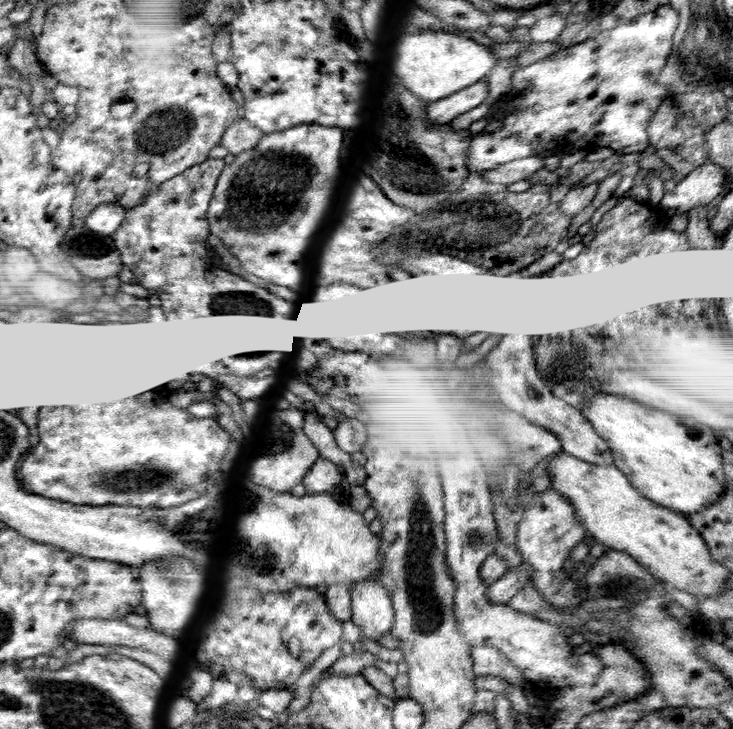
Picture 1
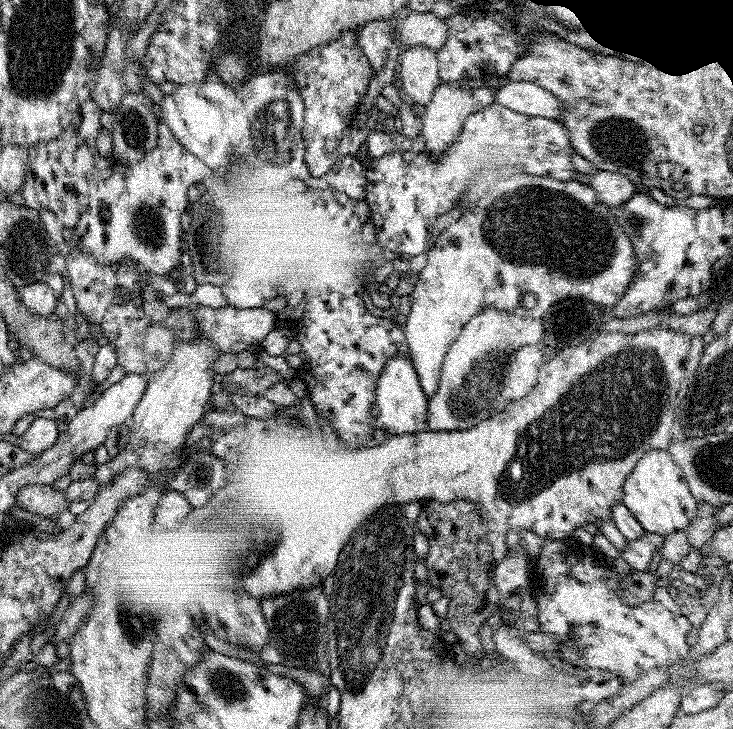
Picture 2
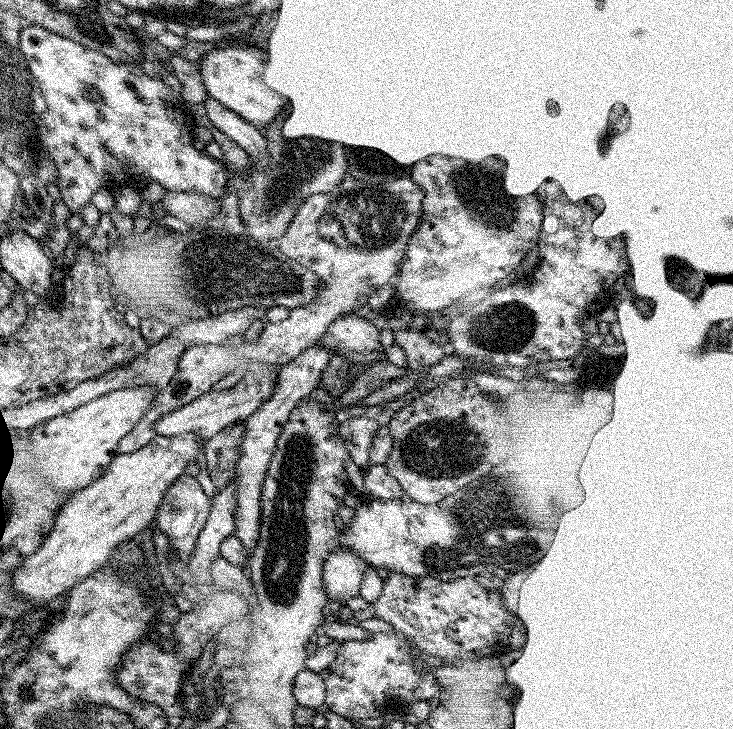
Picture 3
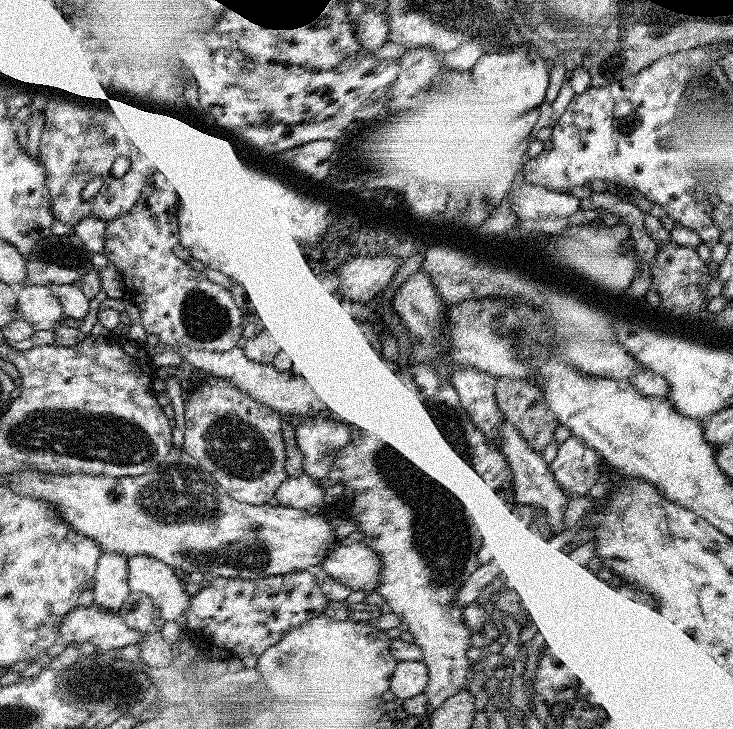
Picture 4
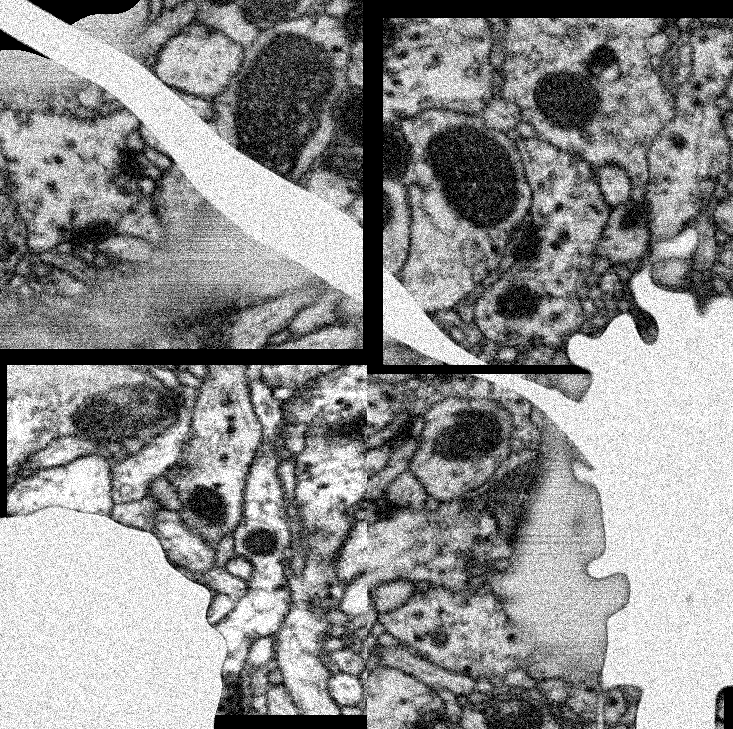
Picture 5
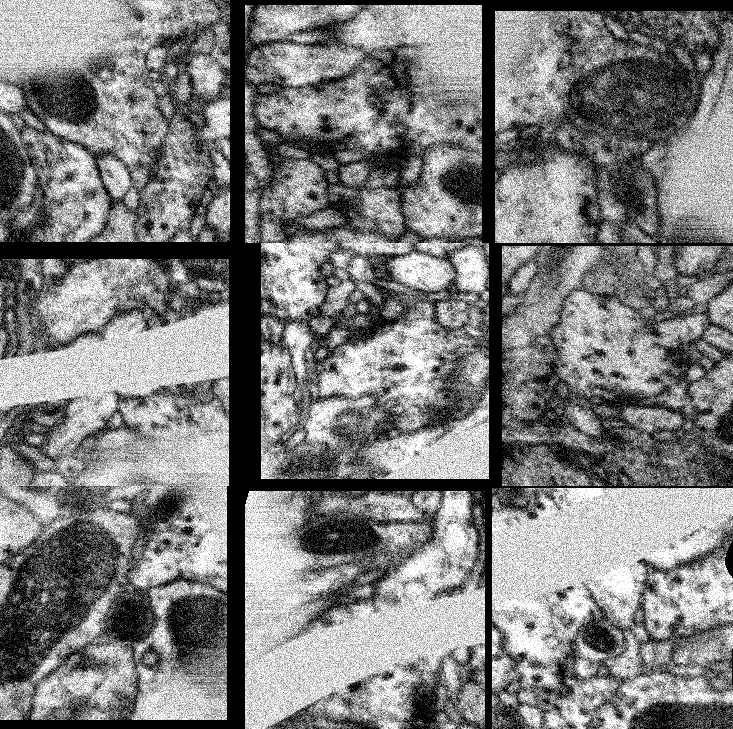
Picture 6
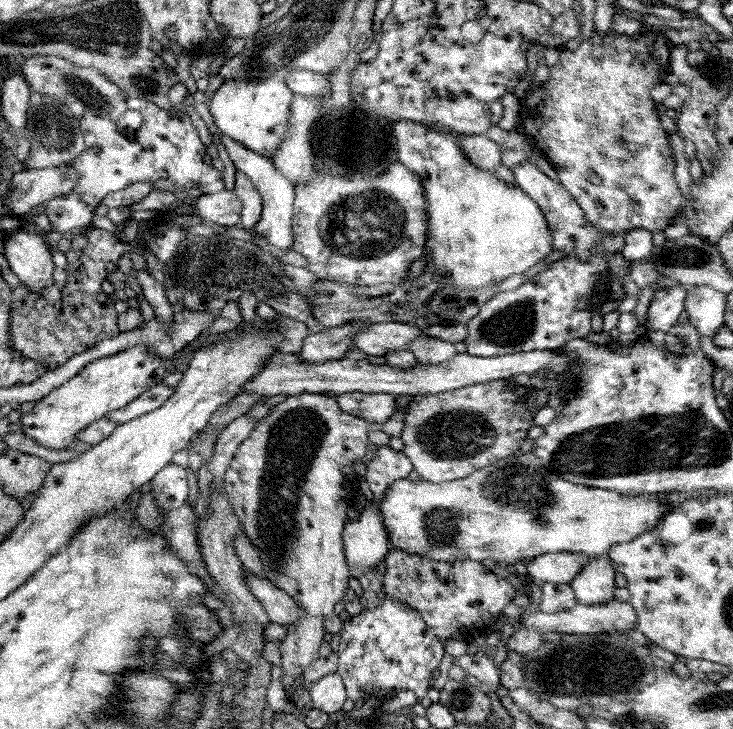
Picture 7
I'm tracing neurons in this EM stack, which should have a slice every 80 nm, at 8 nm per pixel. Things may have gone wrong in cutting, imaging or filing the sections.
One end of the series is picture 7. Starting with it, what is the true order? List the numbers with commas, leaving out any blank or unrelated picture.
7, 4, 3, 1, 5, 6, 2

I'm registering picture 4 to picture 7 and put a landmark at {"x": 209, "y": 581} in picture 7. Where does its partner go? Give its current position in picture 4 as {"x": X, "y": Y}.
{"x": 555, "y": 540}

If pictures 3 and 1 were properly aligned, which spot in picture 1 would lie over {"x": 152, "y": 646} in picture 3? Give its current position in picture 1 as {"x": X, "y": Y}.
{"x": 589, "y": 657}

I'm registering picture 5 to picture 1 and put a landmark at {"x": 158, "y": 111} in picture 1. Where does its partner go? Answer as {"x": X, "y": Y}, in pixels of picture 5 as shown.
{"x": 571, "y": 78}

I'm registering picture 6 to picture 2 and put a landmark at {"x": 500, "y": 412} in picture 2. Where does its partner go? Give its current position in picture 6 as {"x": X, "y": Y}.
{"x": 43, "y": 697}

